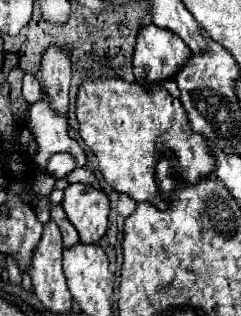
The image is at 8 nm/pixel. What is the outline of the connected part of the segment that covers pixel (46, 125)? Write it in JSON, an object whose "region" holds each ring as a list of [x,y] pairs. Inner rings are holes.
{"region":[[[42,93],[40,101],[36,101],[30,107],[30,119],[28,119],[28,131],[32,133],[36,141],[36,153],[34,161],[44,167],[48,159],[54,153],[68,151],[76,157],[78,167],[84,167],[86,155],[82,147],[68,137],[68,117],[54,111],[50,105],[50,99]]]}

